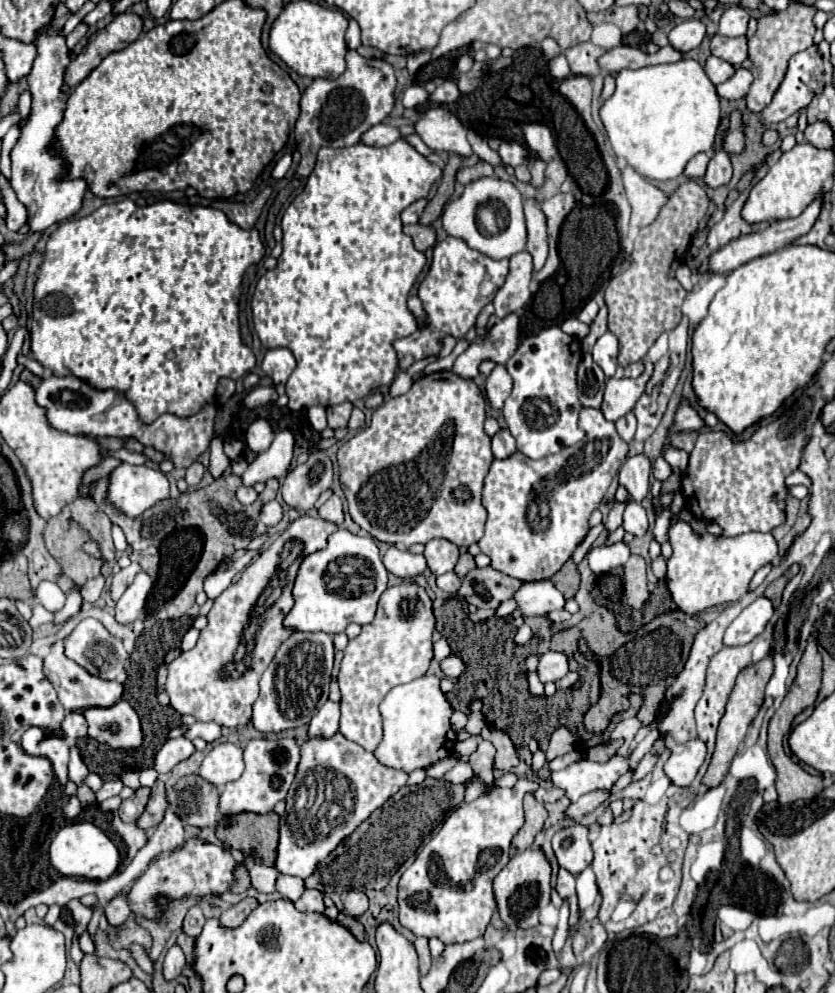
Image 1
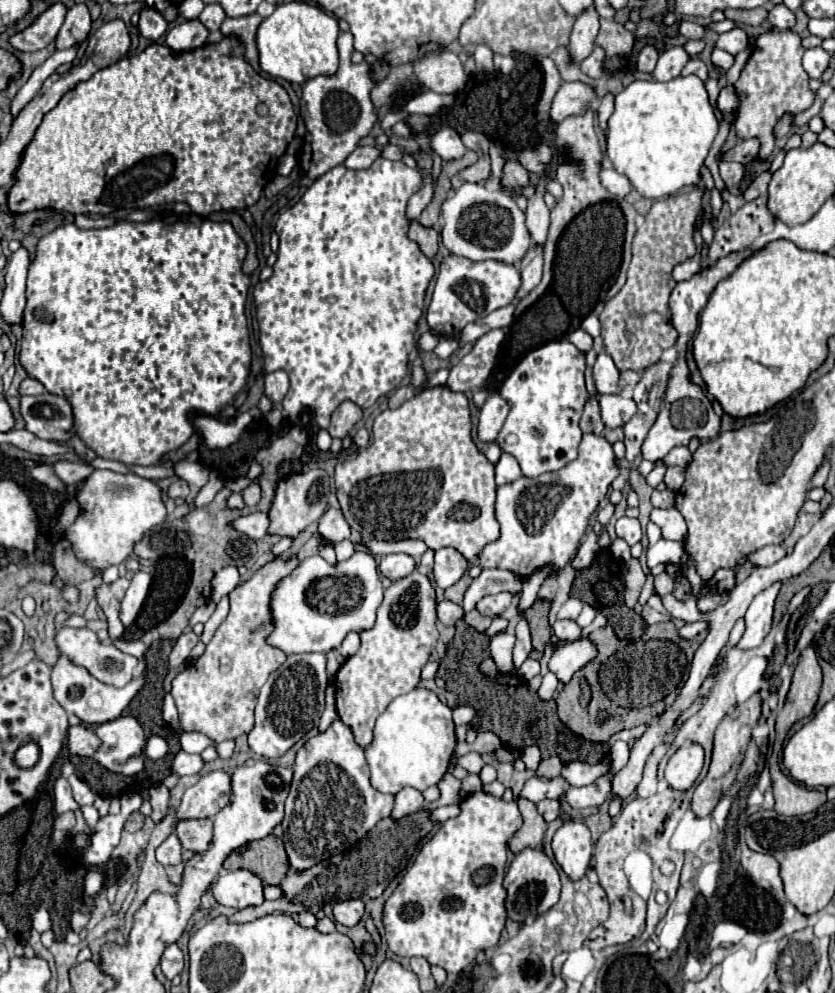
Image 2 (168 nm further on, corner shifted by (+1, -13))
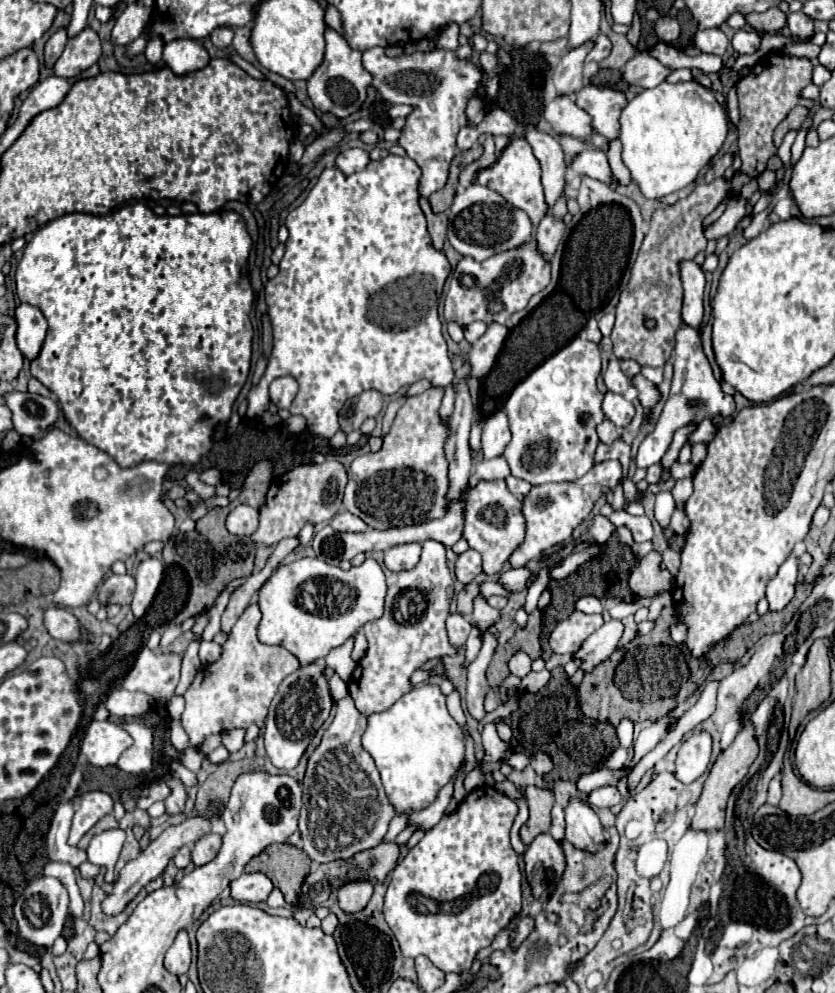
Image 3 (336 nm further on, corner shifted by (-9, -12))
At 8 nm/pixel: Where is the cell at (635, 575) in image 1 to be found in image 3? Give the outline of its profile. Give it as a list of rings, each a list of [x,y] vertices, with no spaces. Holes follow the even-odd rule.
[[[652,551],[636,563],[630,575],[630,589],[634,595],[644,597],[672,589],[672,575],[660,567],[660,561],[662,555]]]

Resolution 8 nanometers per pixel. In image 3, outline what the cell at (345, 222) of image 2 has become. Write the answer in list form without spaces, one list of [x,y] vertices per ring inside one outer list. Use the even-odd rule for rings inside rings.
[[[398,155],[370,161],[366,169],[352,175],[344,175],[336,167],[324,169],[304,203],[288,213],[290,237],[280,261],[280,273],[266,283],[274,345],[262,379],[248,393],[246,417],[262,417],[270,403],[270,383],[281,373],[292,375],[300,385],[292,415],[302,415],[310,433],[326,439],[340,429],[338,411],[342,405],[366,389],[394,395],[420,379],[428,379],[432,387],[452,383],[452,361],[438,319],[438,299],[450,275],[450,263],[444,251],[432,247],[426,217],[418,205],[418,179],[420,167]]]

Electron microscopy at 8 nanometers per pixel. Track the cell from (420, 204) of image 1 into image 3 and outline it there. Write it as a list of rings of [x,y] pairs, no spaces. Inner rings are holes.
[[[372,47],[362,55],[362,65],[364,69],[372,75],[372,87],[376,89],[378,97],[384,103],[392,103],[392,105],[412,105],[410,115],[406,117],[404,127],[400,129],[400,139],[398,145],[404,147],[406,155],[410,159],[416,161],[416,165],[420,167],[422,175],[420,175],[420,183],[418,183],[418,191],[422,197],[430,197],[434,191],[440,191],[446,185],[448,179],[448,167],[452,157],[456,155],[456,133],[468,125],[468,117],[466,117],[466,107],[470,103],[470,99],[476,95],[484,71],[472,61],[472,59],[458,59],[454,51],[446,51],[440,47],[434,47],[428,53],[422,51],[414,51],[414,53],[404,53],[400,57],[388,57],[384,53],[384,47]]]

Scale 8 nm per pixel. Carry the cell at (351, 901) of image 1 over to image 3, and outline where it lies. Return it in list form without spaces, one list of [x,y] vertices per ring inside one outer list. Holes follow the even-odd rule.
[[[358,879],[358,881],[350,881],[350,883],[344,883],[342,887],[338,887],[340,909],[348,911],[348,913],[362,911],[372,897],[372,885],[374,883],[368,879]]]

